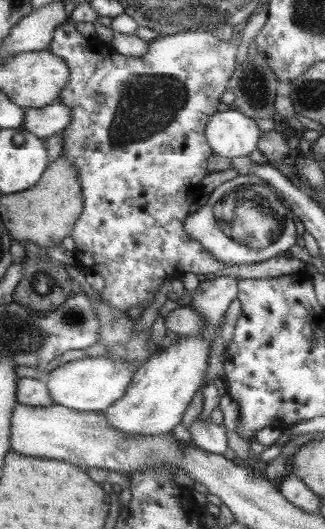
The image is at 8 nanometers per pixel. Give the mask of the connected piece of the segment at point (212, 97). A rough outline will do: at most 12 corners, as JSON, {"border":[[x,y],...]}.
{"border":[[73,21],[61,158],[71,257],[126,313],[224,265],[184,232],[237,43],[159,35],[100,54]]}

